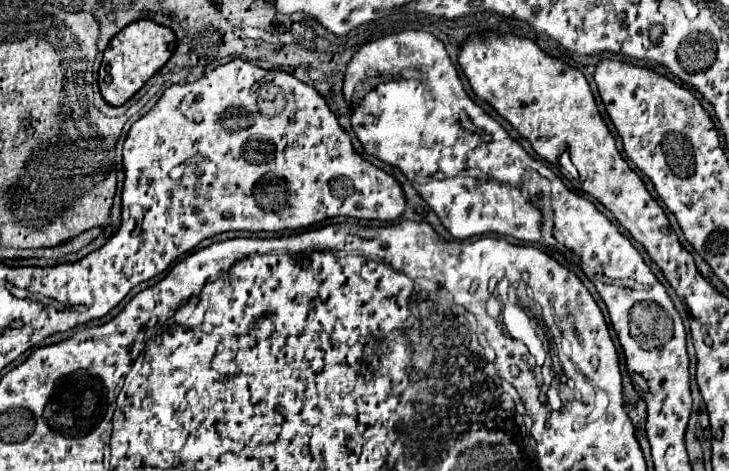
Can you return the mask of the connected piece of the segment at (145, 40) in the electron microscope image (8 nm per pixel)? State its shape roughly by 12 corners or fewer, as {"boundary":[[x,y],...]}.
{"boundary":[[137,20],[111,38],[99,88],[125,104],[175,52],[175,32]]}

